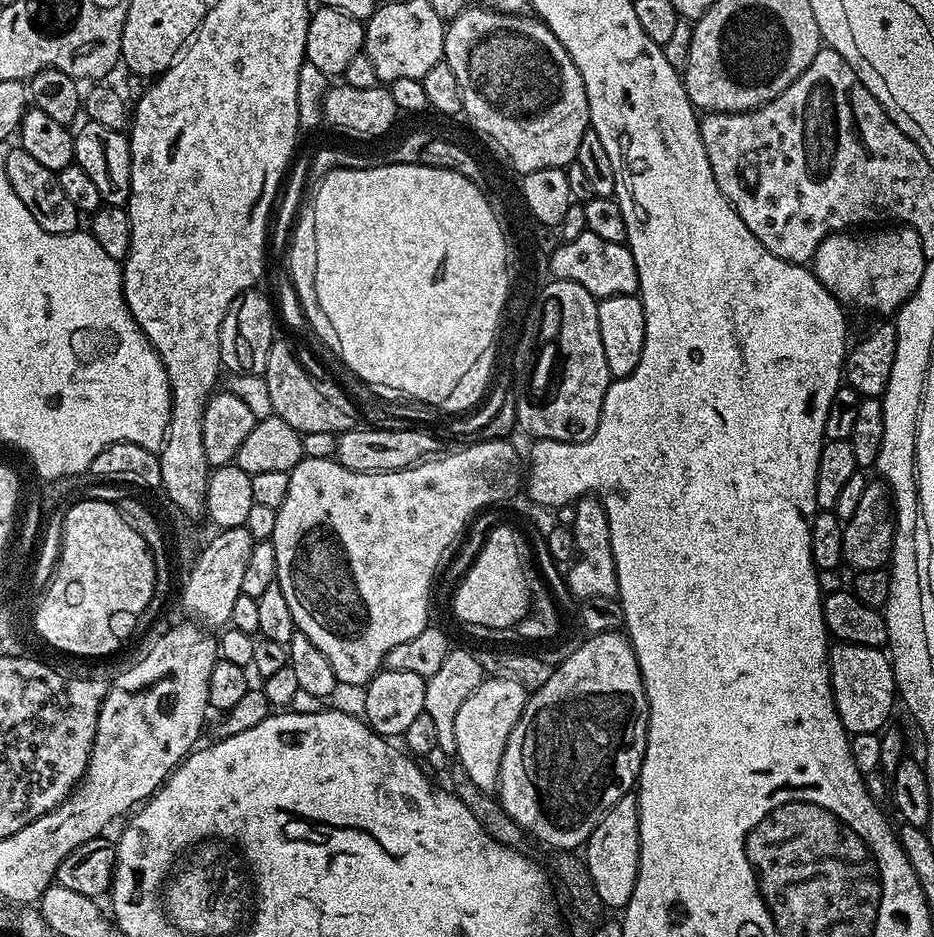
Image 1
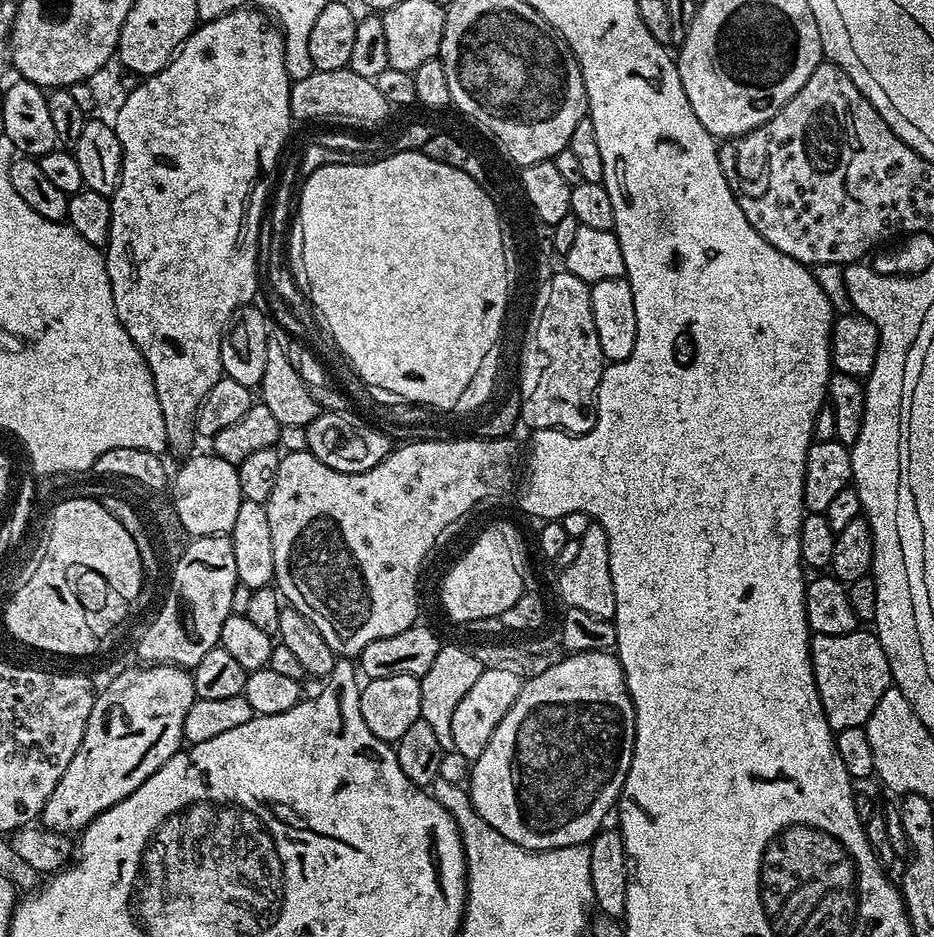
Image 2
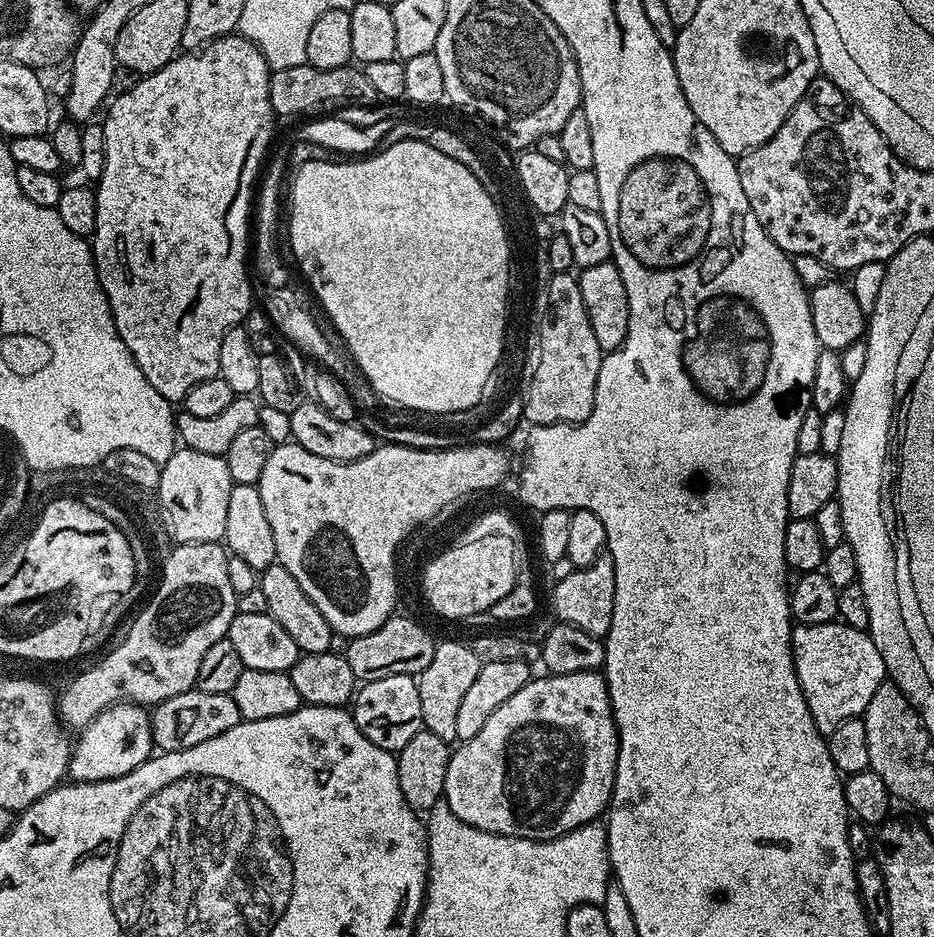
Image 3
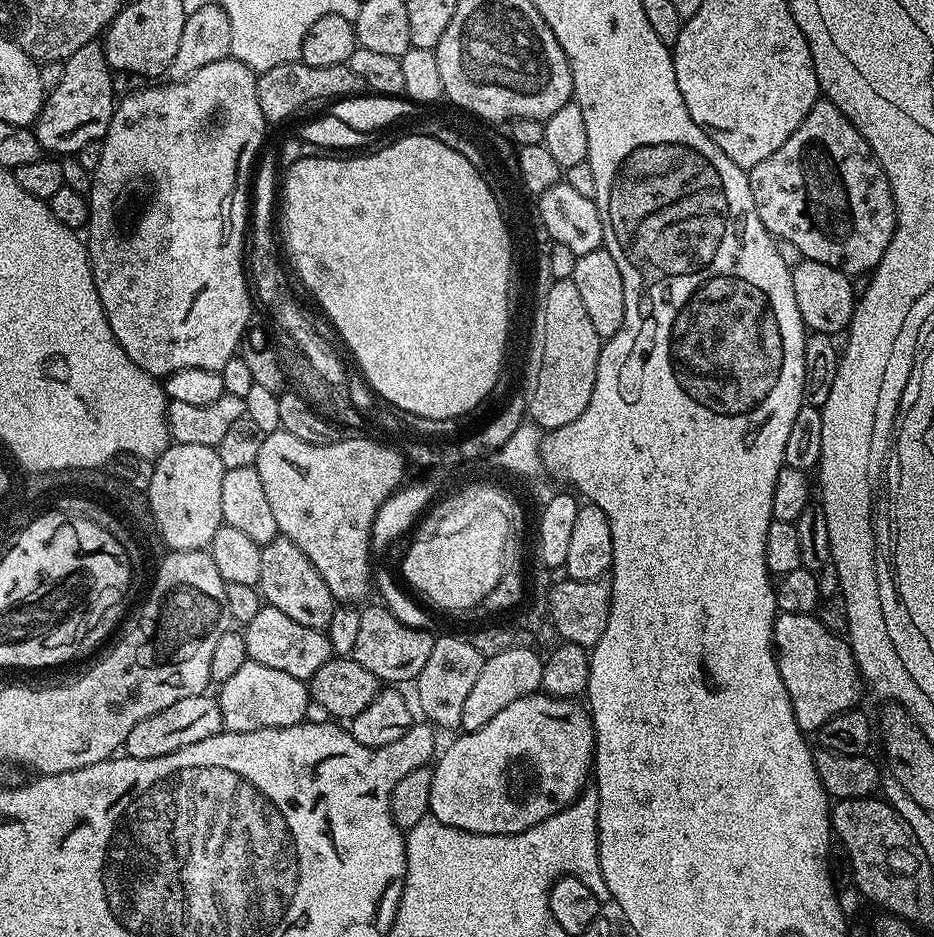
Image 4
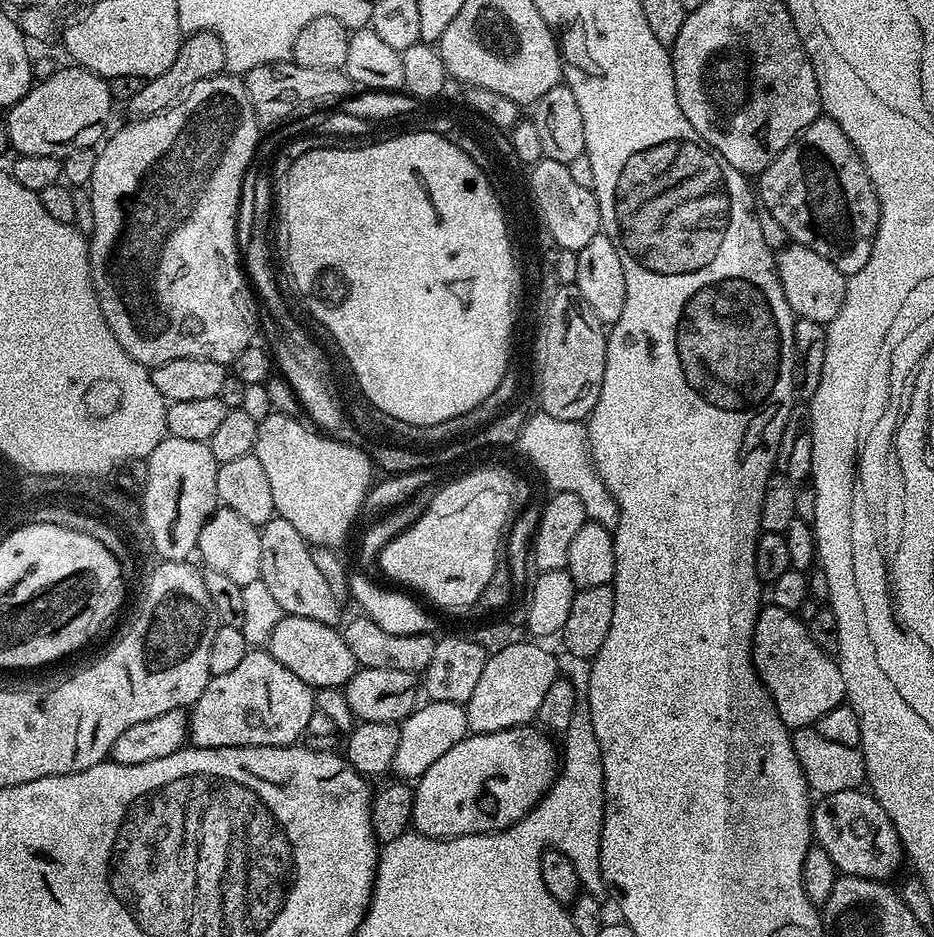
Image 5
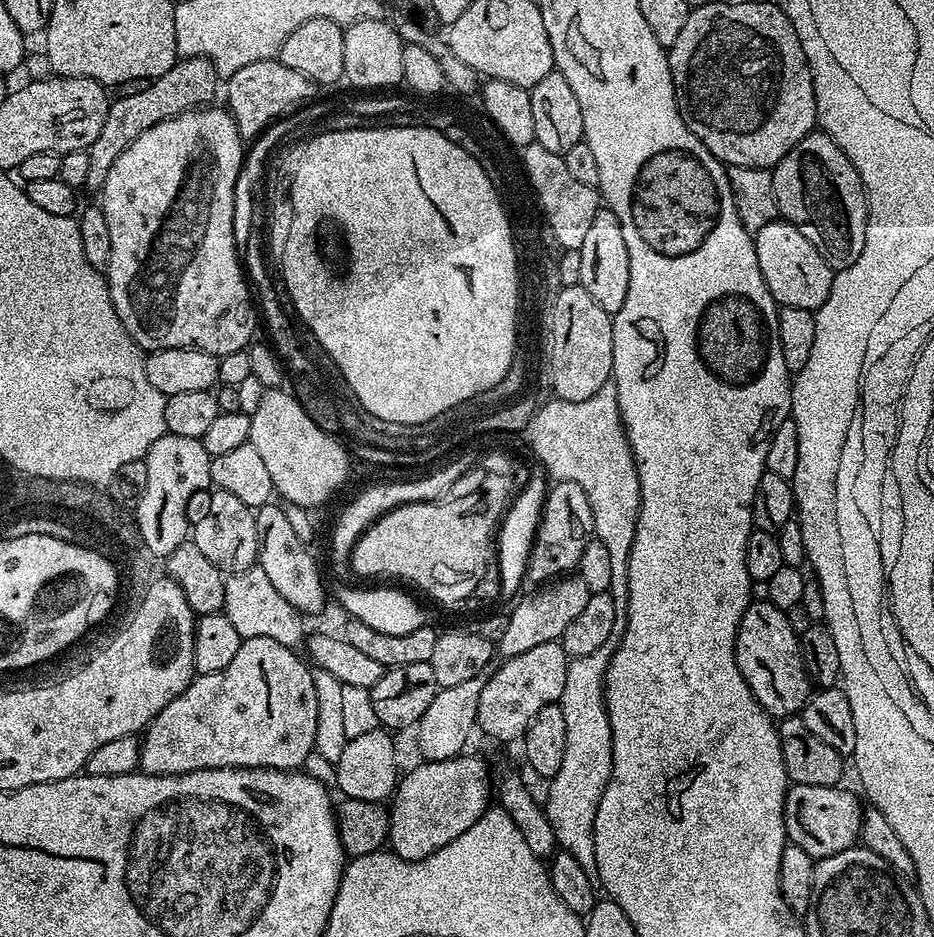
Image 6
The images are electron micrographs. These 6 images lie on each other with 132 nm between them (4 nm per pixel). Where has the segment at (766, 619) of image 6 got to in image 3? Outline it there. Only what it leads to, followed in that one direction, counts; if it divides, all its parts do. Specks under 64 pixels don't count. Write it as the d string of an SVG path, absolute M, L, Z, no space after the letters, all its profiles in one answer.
M843 622L796 624L792 630L792 657L814 726L825 738L834 734L842 722L863 717L874 690L886 682L888 674L882 654L878 654L878 646L867 631Z

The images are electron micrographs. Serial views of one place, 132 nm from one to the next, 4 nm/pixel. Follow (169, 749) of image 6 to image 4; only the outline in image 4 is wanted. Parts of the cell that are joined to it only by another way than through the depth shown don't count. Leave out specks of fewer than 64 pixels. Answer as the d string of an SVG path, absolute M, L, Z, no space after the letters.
M248 660L231 678L219 685L218 699L224 728L230 732L249 732L267 728L285 728L305 723L310 707L309 685L283 670L273 670Z

